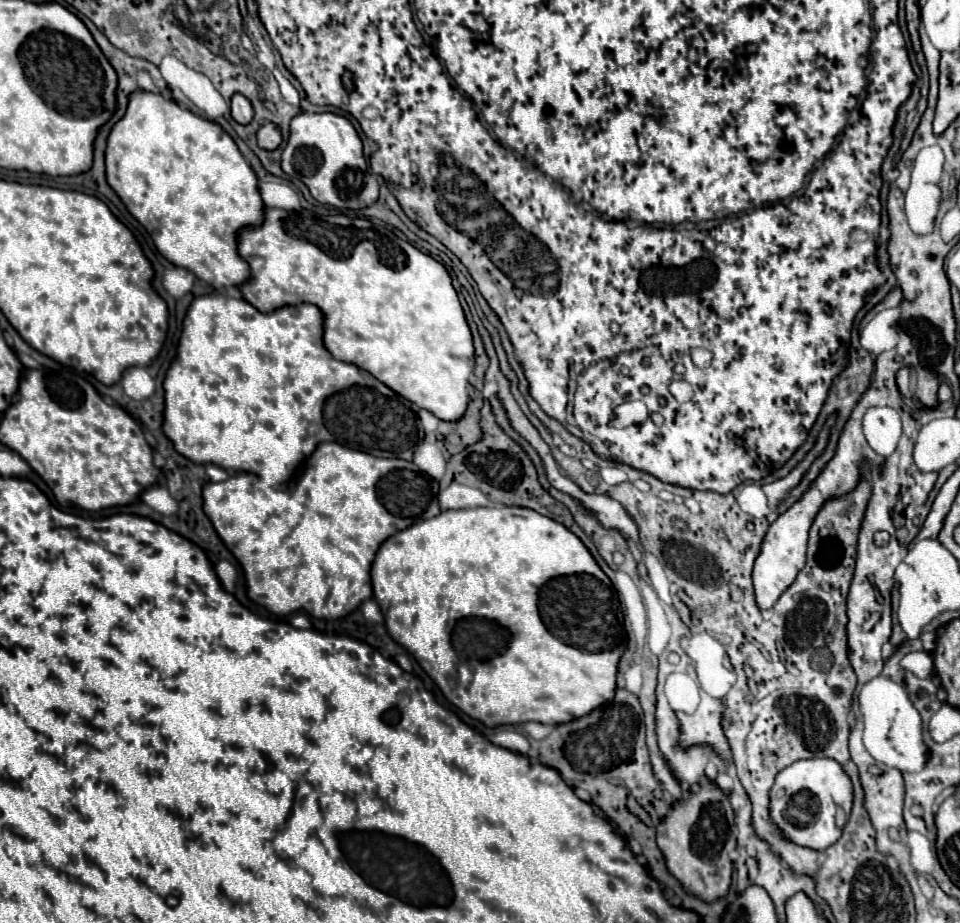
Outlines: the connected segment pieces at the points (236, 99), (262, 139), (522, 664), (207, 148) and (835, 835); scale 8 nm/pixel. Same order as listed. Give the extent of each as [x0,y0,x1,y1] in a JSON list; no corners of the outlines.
[[232,93,254,125],[258,123,282,151],[372,507,626,727],[106,91,264,289],[770,759,854,851]]

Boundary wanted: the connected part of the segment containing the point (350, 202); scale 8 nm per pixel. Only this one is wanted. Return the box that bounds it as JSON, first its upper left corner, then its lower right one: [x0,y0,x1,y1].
[282,113,378,209]

